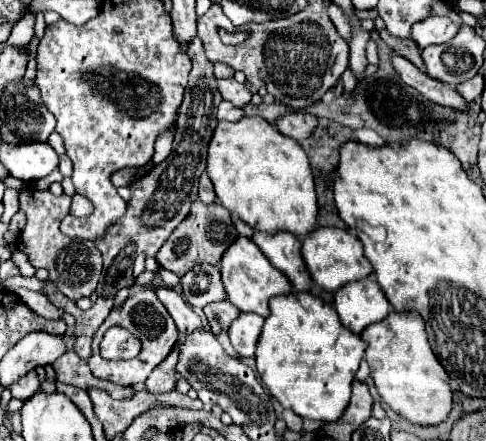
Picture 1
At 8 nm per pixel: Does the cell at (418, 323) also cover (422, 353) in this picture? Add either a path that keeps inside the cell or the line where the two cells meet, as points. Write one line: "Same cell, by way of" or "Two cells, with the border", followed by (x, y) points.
Same cell, by way of (416, 338)

